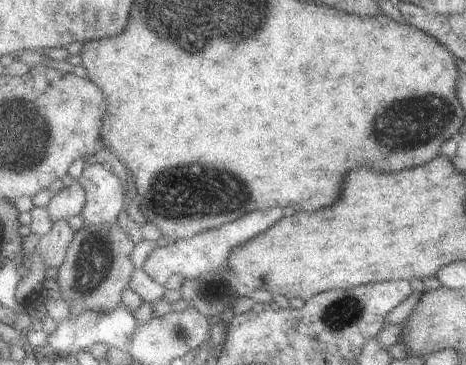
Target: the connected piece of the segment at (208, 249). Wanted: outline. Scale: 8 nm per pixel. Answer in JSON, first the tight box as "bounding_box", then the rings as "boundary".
{"bounding_box":[143,208,289,284],"boundary":[[[285,208],[268,209],[264,211],[250,212],[242,219],[228,223],[224,227],[212,231],[204,231],[200,235],[191,238],[182,238],[175,241],[171,246],[158,246],[150,253],[143,269],[146,273],[161,284],[166,283],[170,279],[170,275],[180,274],[183,279],[195,280],[200,276],[207,276],[210,272],[222,273],[229,268],[230,257],[234,253],[234,249],[246,244],[253,237],[256,237],[264,231],[271,228],[274,223],[283,219],[284,215],[288,215],[289,210]]]}

